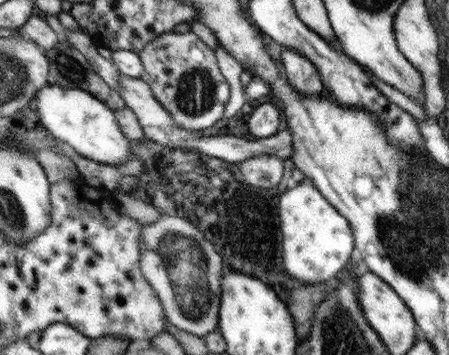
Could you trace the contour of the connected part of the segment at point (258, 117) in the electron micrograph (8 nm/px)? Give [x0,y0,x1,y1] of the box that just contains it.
[242,102,282,139]

